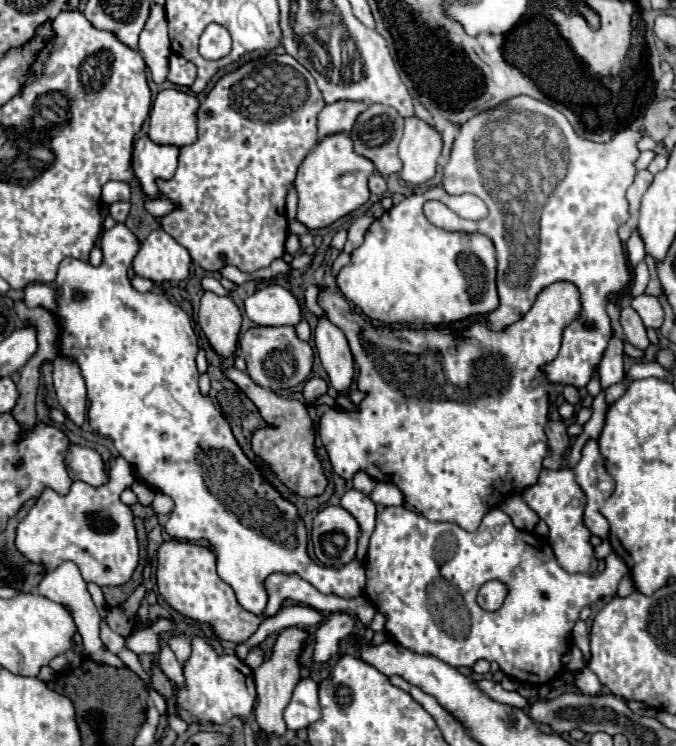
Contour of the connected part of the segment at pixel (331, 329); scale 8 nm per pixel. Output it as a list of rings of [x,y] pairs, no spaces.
[[[320,316],[314,330],[314,342],[322,366],[328,372],[330,386],[334,386],[340,394],[346,394],[354,376],[354,360],[344,332],[332,324],[328,316]]]

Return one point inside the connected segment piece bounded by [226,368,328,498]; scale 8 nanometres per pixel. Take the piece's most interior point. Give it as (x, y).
(287, 445)

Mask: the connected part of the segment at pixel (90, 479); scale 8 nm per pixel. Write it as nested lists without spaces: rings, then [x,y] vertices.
[[[70,446],[68,474],[72,480],[82,480],[90,486],[102,486],[108,482],[108,472],[100,454],[86,446]]]

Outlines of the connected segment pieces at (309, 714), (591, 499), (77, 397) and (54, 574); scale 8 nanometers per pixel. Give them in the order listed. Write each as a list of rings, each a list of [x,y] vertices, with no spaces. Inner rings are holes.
[[[302,678],[294,688],[292,698],[284,711],[284,720],[290,730],[308,728],[320,716],[318,684],[312,678]]]
[[[588,440],[582,448],[582,460],[574,468],[574,476],[578,486],[586,494],[586,510],[584,522],[592,534],[600,536],[602,540],[608,538],[608,520],[600,514],[600,506],[604,500],[614,492],[614,478],[608,474],[604,456],[600,454],[598,442]]]
[[[58,354],[52,364],[54,364],[54,390],[58,402],[62,404],[68,418],[76,426],[82,426],[86,418],[86,384],[80,374],[80,368],[72,358],[62,354]]]
[[[66,562],[66,564],[58,566],[56,570],[46,572],[44,578],[42,578],[42,582],[38,584],[38,594],[42,594],[42,596],[46,596],[46,598],[50,598],[50,600],[54,600],[54,602],[58,602],[58,604],[62,604],[62,606],[72,614],[72,620],[74,620],[74,624],[76,624],[76,630],[82,634],[82,640],[84,640],[84,654],[86,654],[88,658],[92,658],[92,660],[96,660],[96,662],[110,664],[110,666],[118,666],[118,668],[124,666],[110,650],[104,650],[104,646],[102,646],[102,640],[100,640],[100,612],[98,612],[98,608],[94,606],[94,602],[92,602],[92,598],[90,598],[90,592],[86,590],[86,582],[84,582],[84,578],[80,576],[76,564]]]

